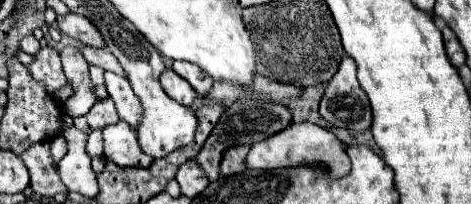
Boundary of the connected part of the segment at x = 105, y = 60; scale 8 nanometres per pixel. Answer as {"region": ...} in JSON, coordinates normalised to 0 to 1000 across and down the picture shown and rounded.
{"region":[[[174,230],[170,240],[183,279],[183,299],[191,319],[208,319],[208,328],[221,328],[225,348],[242,348],[246,368],[259,368],[259,377],[272,377],[259,338],[255,338],[255,309],[246,299],[246,279],[238,279],[238,260],[229,260],[229,240],[200,240],[200,230]]]}

